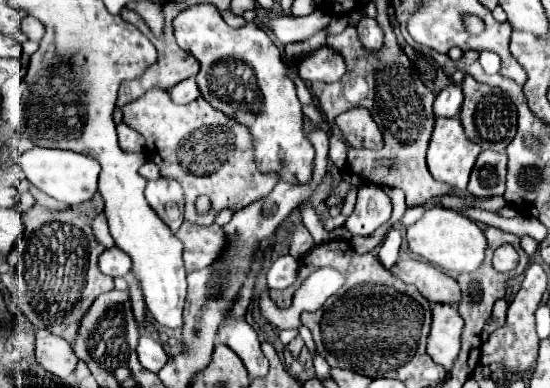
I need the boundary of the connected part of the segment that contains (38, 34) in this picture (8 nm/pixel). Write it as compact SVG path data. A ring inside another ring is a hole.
M26 16L26 18L22 20L22 32L24 32L30 40L40 42L40 40L42 40L42 36L44 36L44 26L42 26L36 18Z

